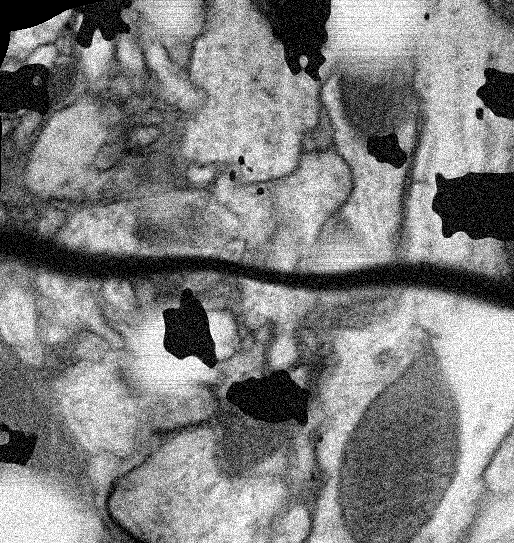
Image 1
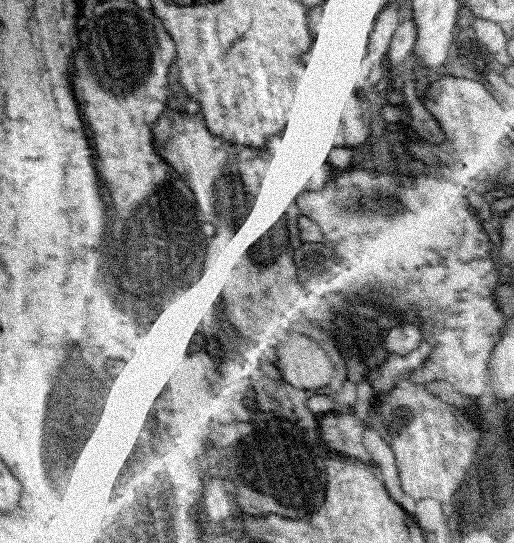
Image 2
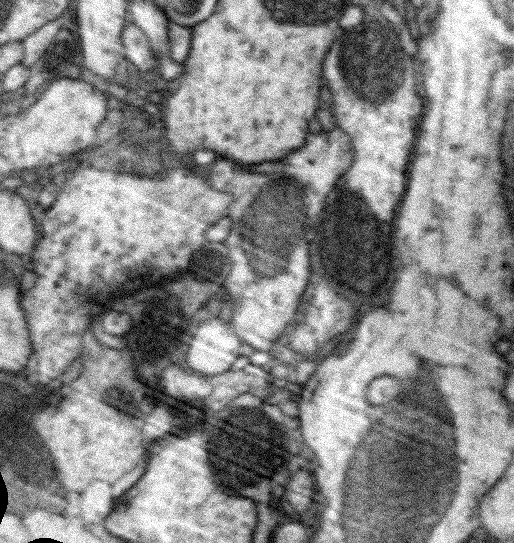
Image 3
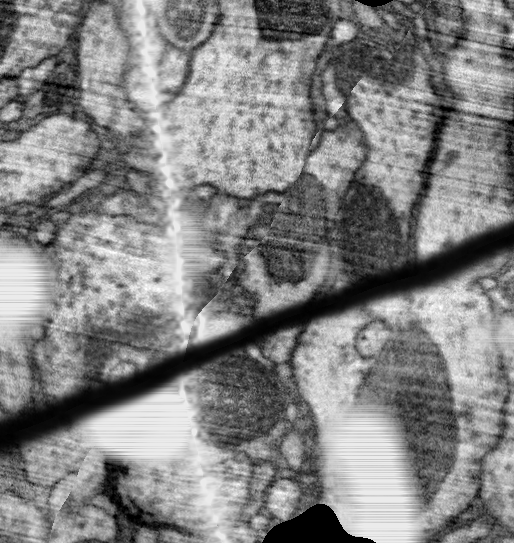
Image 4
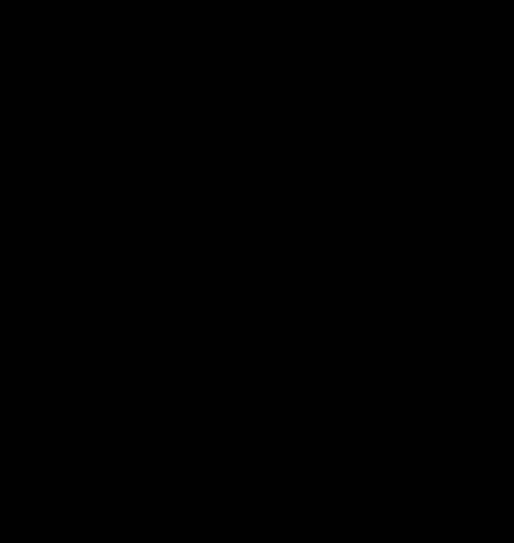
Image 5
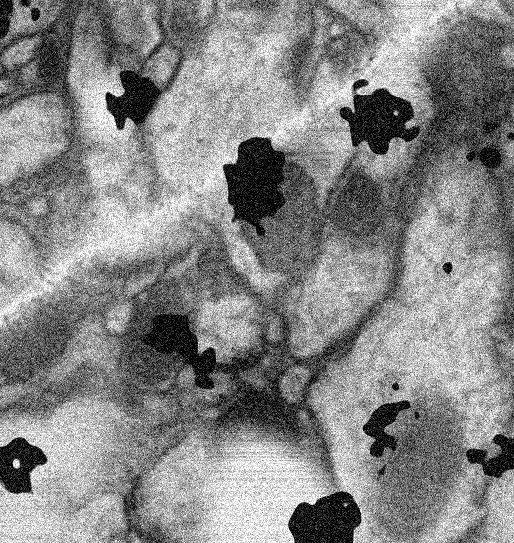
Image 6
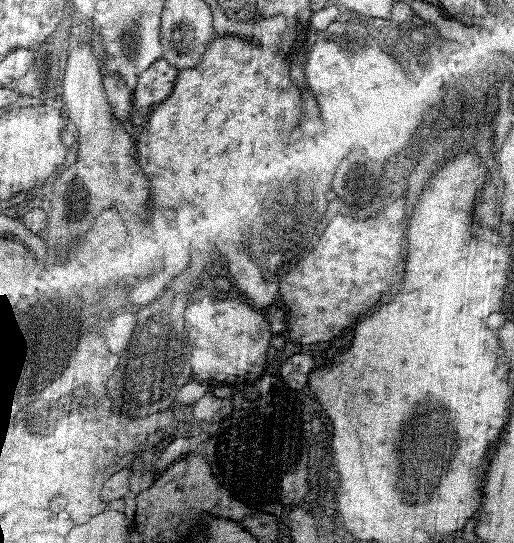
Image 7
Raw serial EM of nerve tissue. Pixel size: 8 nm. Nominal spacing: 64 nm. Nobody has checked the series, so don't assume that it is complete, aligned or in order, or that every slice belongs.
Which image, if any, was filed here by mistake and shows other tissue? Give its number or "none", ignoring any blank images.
none

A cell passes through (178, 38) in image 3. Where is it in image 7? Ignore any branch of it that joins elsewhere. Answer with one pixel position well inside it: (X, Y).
(154, 87)

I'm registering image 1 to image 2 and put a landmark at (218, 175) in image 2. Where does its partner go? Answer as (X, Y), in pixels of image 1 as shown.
(293, 209)

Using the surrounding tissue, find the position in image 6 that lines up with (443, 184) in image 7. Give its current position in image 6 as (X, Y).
(441, 196)

